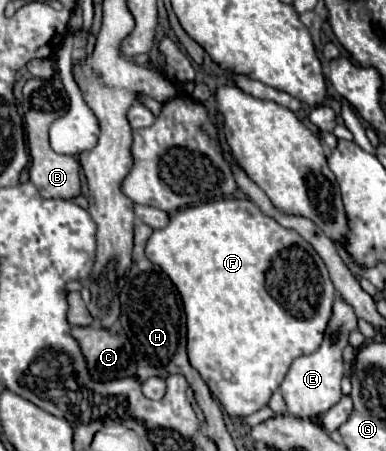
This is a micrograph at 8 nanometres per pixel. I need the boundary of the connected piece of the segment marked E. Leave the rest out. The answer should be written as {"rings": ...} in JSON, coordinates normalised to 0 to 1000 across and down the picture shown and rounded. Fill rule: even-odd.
{"rings":[[[873,656],[868,674],[863,674],[863,701],[858,701],[852,723],[847,723],[847,732],[842,732],[842,754],[837,754],[837,763],[826,767],[821,780],[811,780],[811,785],[801,785],[801,789],[775,789],[769,798],[759,798],[759,807],[754,807],[754,816],[749,816],[749,825],[744,825],[744,834],[738,834],[733,847],[728,847],[728,860],[723,860],[723,865],[728,865],[728,874],[733,874],[733,887],[738,887],[738,896],[744,896],[744,914],[749,914],[749,918],[780,922],[780,927],[816,927],[816,922],[842,918],[858,900],[868,900],[868,896],[883,887],[883,838],[889,838],[889,794],[883,794],[883,780],[889,780],[889,772],[894,772],[899,758],[904,758],[904,736],[920,732],[920,727],[925,727],[925,701],[920,701],[915,683],[909,683],[904,674],[894,674],[894,670],[883,670],[878,656]]]}

